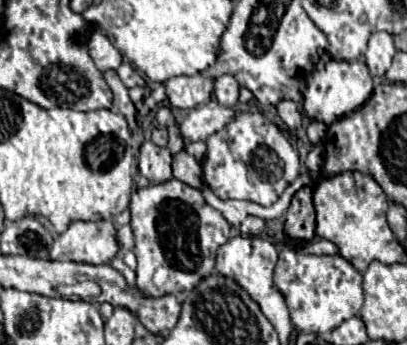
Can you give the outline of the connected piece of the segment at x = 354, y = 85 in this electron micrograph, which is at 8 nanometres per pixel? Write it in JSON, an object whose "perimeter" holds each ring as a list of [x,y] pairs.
{"perimeter":[[[329,61],[321,71],[315,71],[307,79],[307,87],[303,91],[303,111],[307,117],[323,121],[325,125],[331,125],[335,119],[341,119],[343,115],[349,115],[351,111],[359,109],[373,91],[373,77],[363,61]]]}

